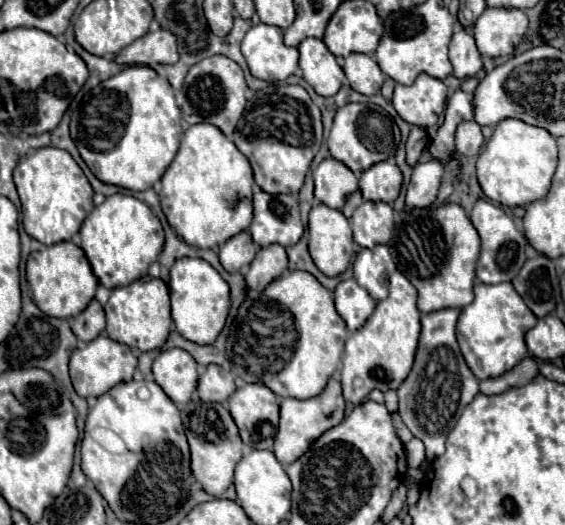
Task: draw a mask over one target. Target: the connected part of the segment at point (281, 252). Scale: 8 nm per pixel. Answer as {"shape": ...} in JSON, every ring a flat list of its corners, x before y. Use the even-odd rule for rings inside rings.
{"shape":[[269,245,263,247,255,259,249,265,249,271,245,273,245,281,249,289,261,291,265,289,265,285,269,285,269,281,277,279,287,267,287,253,281,245]]}

